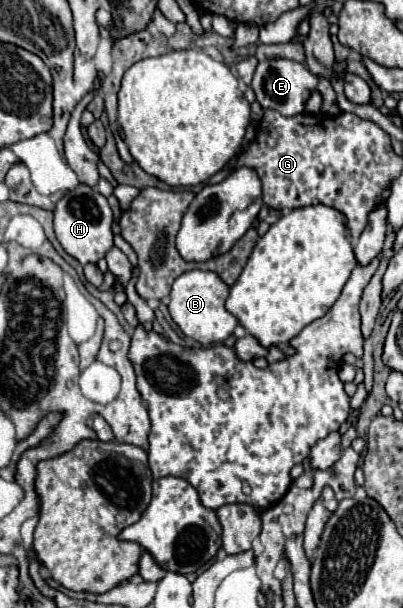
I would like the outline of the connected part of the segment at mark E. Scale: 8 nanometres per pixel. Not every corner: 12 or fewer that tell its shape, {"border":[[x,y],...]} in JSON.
{"border":[[269,59],[251,87],[261,107],[303,113],[317,77],[303,63]]}

